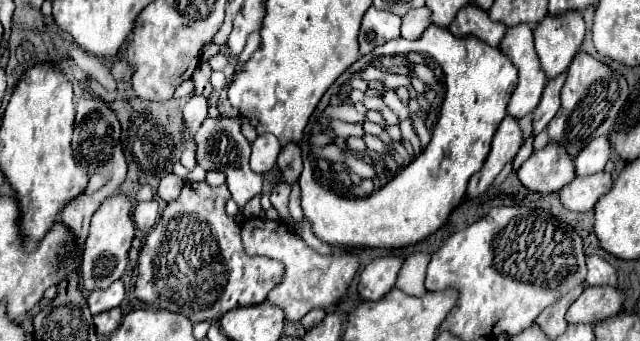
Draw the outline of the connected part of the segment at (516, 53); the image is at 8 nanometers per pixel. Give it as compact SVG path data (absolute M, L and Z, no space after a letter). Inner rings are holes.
M524 23L510 27L500 43L500 51L518 69L518 85L510 97L508 115L512 115L514 119L522 119L524 115L532 113L534 107L540 103L546 85L546 75L534 51L532 27Z

